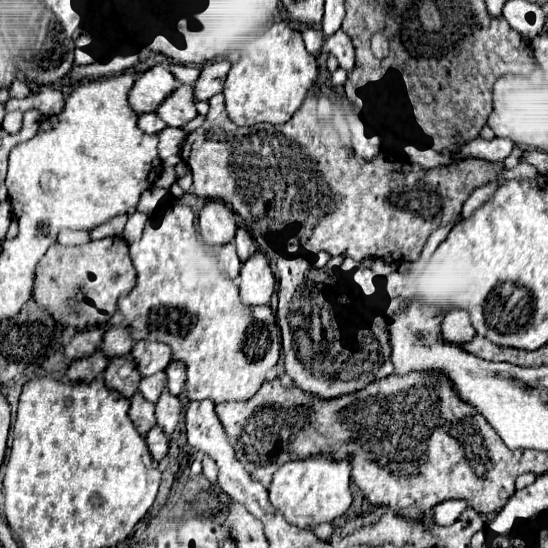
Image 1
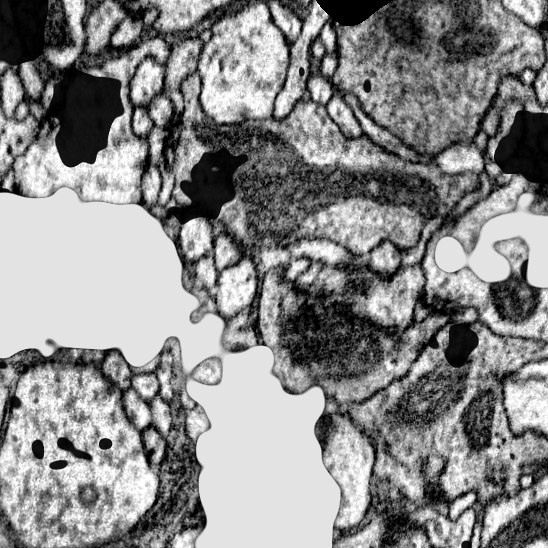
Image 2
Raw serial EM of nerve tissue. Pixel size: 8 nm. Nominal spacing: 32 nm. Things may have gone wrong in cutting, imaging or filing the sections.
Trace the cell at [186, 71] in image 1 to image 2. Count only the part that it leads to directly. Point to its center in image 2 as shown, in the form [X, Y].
[86, 174]

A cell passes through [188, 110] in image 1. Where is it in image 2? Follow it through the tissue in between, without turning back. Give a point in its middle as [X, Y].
[162, 110]

